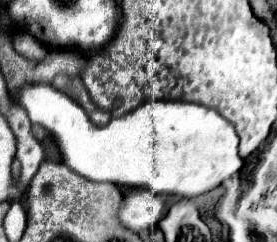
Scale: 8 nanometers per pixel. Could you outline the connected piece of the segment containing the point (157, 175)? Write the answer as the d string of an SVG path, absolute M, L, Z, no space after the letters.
M37 86L35 94L47 98L47 102L63 102L63 164L87 180L195 198L221 186L223 180L243 168L233 124L211 108L155 100L99 128L67 94L51 86Z

